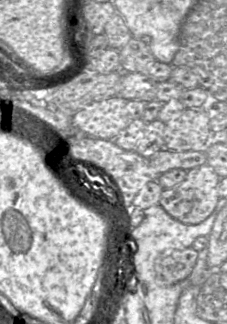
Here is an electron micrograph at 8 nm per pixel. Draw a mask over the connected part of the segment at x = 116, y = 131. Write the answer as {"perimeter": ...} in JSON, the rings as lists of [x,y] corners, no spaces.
{"perimeter":[[[121,96],[94,102],[72,116],[74,125],[91,137],[115,140],[129,125],[128,100]]]}

